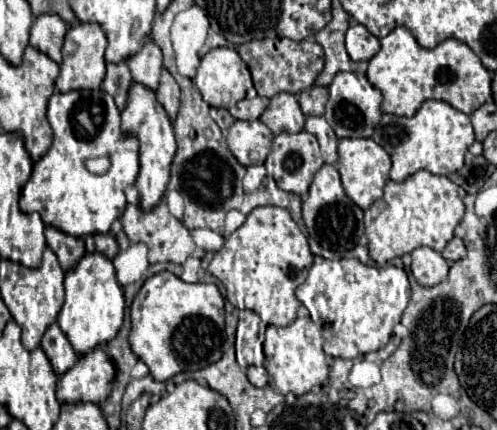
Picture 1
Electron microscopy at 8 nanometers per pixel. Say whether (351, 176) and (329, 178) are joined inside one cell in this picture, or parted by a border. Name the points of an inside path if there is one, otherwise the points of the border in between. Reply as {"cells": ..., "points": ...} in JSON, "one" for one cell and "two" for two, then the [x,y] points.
{"cells":"two","points":[[335,165],[340,173],[341,183],[348,198],[363,211]]}

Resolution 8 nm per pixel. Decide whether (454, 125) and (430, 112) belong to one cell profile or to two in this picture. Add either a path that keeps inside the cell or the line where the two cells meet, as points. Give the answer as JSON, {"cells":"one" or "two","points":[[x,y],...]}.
{"cells":"one","points":[[455,124],[451,115]]}

